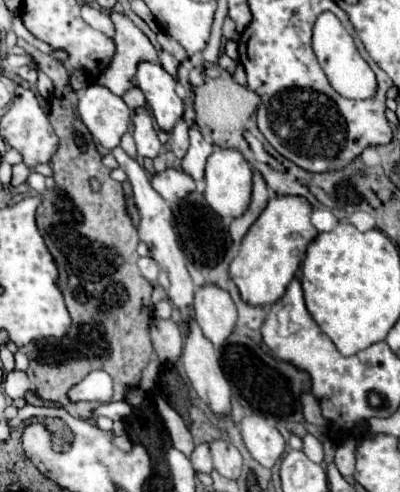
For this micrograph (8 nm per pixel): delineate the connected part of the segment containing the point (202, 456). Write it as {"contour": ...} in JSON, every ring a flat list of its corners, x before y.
{"contour":[[208,443,196,445,196,449,190,455,190,461,192,461,192,465,194,465,196,471,210,473,212,471,212,457,210,457,210,451,208,451]]}

